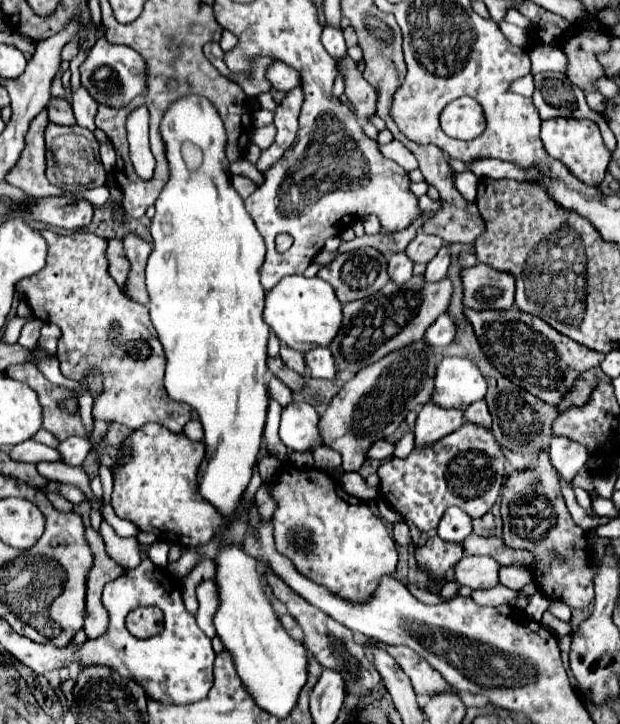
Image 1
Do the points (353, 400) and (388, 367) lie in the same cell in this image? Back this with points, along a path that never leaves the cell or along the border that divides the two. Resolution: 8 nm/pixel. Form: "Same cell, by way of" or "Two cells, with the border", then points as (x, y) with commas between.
Same cell, by way of (374, 372)

